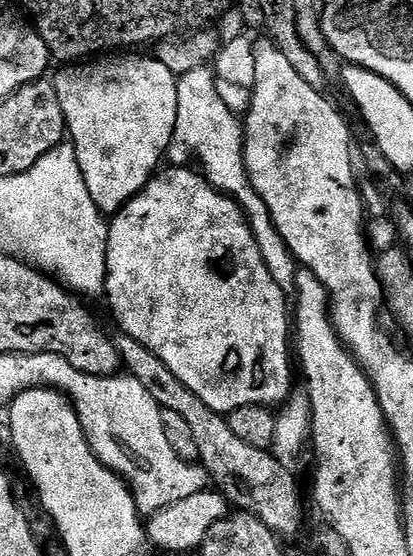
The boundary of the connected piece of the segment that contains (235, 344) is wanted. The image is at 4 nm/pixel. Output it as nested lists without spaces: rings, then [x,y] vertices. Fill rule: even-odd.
[[[166,167],[152,176],[146,185],[116,213],[108,222],[109,238],[107,239],[107,271],[103,297],[109,300],[109,309],[117,320],[120,332],[126,337],[135,339],[147,347],[163,362],[207,407],[215,412],[228,415],[248,405],[262,407],[281,407],[288,400],[293,385],[293,373],[289,370],[291,361],[291,309],[285,306],[285,293],[275,273],[269,269],[267,261],[260,253],[256,239],[250,229],[246,216],[240,206],[227,194],[210,185],[200,172],[192,173],[189,167]]]

